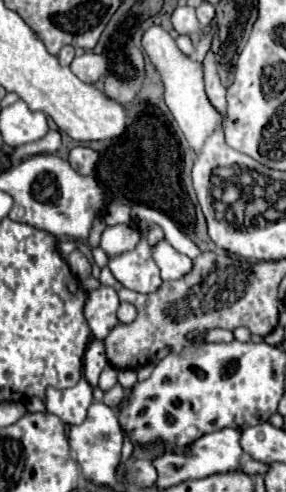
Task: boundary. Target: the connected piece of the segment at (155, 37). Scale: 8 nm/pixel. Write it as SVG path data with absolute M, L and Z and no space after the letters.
M152 26L144 38L142 38L142 46L146 50L146 54L150 56L154 68L158 70L162 82L164 82L164 98L166 104L170 108L171 114L174 114L176 126L180 126L180 140L178 142L190 142L192 150L196 154L200 154L204 140L222 128L222 114L208 102L206 90L204 90L204 74L202 74L202 66L198 60L194 60L192 56L186 56L178 46L176 40L160 26Z

